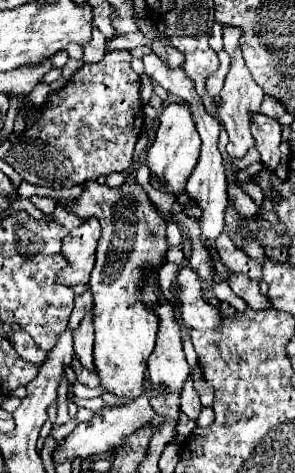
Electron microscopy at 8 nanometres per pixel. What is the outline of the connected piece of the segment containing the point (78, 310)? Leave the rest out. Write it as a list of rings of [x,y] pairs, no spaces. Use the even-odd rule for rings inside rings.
[[[86,289],[82,295],[78,295],[76,297],[76,305],[74,305],[74,311],[72,311],[72,315],[70,315],[70,321],[68,321],[68,325],[70,325],[70,329],[78,329],[78,325],[80,325],[80,321],[82,321],[82,317],[86,317],[86,313],[88,311],[92,311],[94,309],[94,301],[92,301],[92,293],[90,293],[90,289]]]

